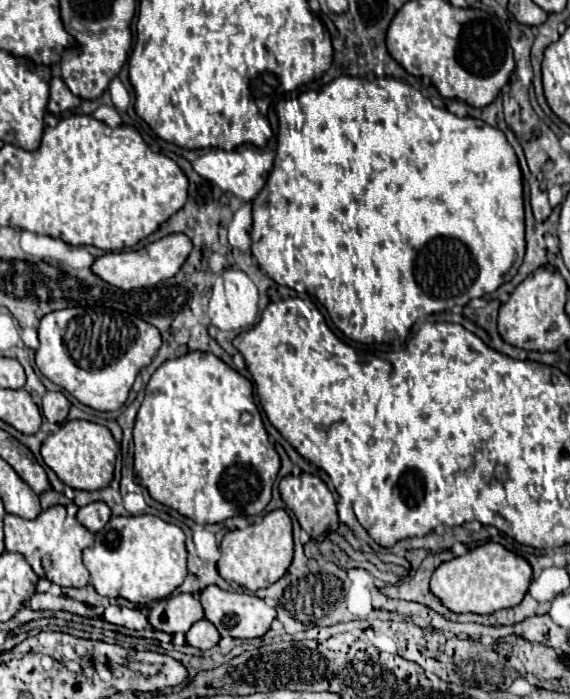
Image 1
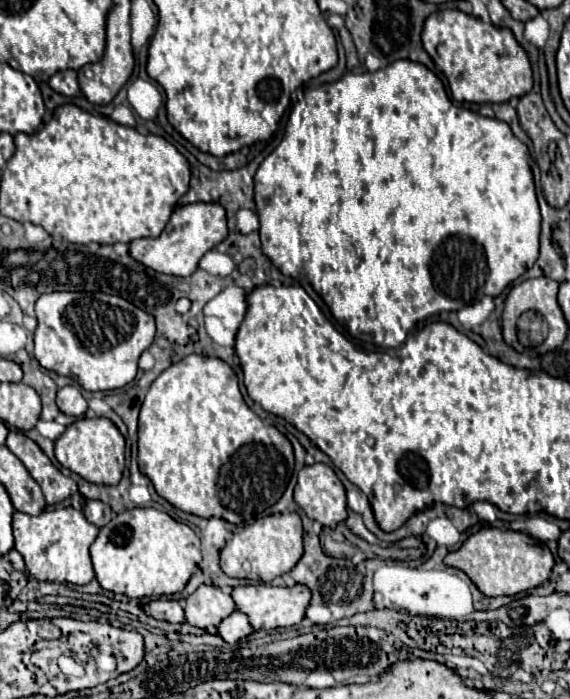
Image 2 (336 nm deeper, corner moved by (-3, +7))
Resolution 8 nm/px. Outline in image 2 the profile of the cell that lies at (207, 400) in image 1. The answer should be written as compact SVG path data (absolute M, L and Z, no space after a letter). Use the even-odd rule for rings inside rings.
M191 354L183 360L179 360L177 364L171 364L167 370L163 370L159 374L159 378L151 384L145 402L141 406L141 414L138 418L138 463L139 470L143 476L147 476L153 484L153 488L157 490L157 494L161 498L165 498L169 504L173 504L177 510L183 510L187 514L195 514L201 518L223 518L231 524L249 524L253 522L263 510L267 510L269 506L273 506L281 494L285 492L289 478L293 474L293 446L291 442L275 428L275 426L267 426L265 422L261 422L261 418L245 404L239 386L237 386L237 376L231 370L231 366L227 362L223 362L221 358L211 358L211 356L199 356L199 354Z

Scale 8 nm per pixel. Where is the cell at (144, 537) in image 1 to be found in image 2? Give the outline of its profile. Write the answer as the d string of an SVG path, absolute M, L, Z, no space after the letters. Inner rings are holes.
M155 508L125 510L115 514L91 544L95 578L103 590L125 594L129 598L183 592L187 580L197 568L197 560L201 558L197 542L195 532L187 524L173 520L165 512Z

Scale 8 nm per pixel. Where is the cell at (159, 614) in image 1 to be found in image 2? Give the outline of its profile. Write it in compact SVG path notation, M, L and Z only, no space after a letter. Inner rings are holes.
M203 584L185 598L185 620L197 628L217 626L233 610L233 598L229 594L223 594L217 586Z

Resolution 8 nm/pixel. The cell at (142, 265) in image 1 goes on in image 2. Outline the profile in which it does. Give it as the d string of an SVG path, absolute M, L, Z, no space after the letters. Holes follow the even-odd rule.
M187 204L177 206L171 214L171 220L163 228L161 236L157 238L139 238L129 244L129 254L137 262L141 262L147 268L153 268L155 272L173 274L173 276L189 276L195 272L199 258L209 252L213 246L217 246L227 236L227 220L225 210L219 204Z

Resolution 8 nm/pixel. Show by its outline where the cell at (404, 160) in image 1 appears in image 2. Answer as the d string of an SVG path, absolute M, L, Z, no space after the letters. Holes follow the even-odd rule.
M397 60L377 72L347 72L341 80L333 84L305 90L303 102L296 103L291 110L285 138L257 168L255 204L261 222L259 234L263 254L269 256L271 262L285 276L298 280L302 287L304 282L313 286L313 290L329 306L335 320L345 324L345 328L353 336L367 338L385 348L395 348L405 342L409 330L417 322L443 310L461 310L469 304L479 302L483 296L495 298L529 266L535 264L539 256L541 216L535 196L533 174L527 160L527 146L519 138L515 138L515 134L503 120L485 118L477 112L457 108L449 100L441 80L423 64L411 60Z

